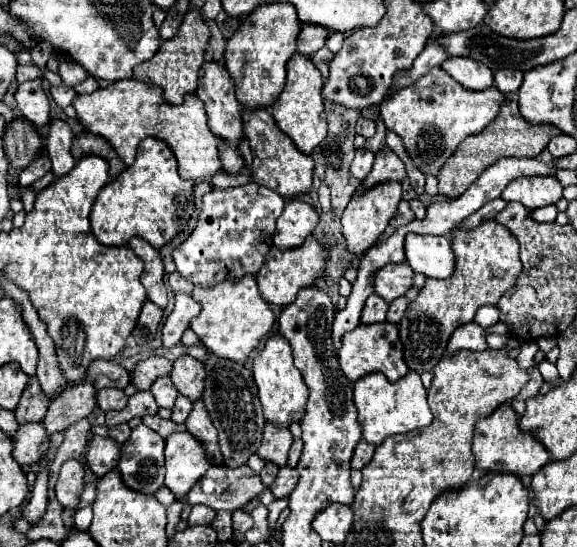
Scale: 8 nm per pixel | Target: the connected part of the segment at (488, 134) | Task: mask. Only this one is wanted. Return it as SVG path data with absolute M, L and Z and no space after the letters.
M505 101L501 105L499 115L495 117L495 121L491 125L487 125L487 129L483 129L481 133L469 135L467 139L463 139L461 145L457 147L457 151L441 167L441 171L437 175L439 193L449 199L455 199L455 197L463 195L463 191L467 191L467 187L471 183L475 183L475 179L499 157L537 157L547 147L551 137L555 137L555 135L561 135L559 127L531 125L521 117L521 113L517 109L517 101Z

